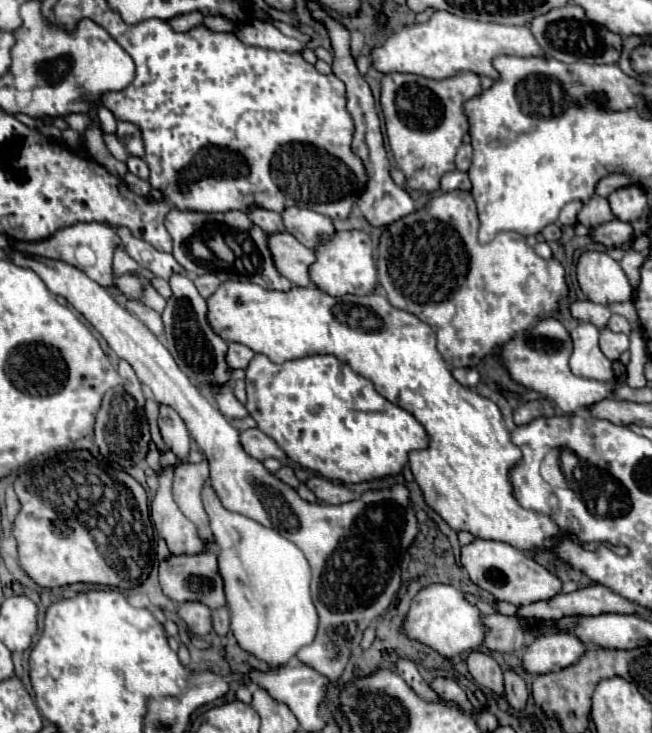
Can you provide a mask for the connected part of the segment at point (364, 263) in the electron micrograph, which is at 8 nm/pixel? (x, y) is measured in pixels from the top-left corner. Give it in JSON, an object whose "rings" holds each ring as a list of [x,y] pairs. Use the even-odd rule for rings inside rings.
{"rings":[[[346,230],[346,232],[336,232],[334,238],[322,238],[318,246],[318,262],[314,264],[314,270],[310,270],[310,276],[320,290],[326,290],[328,294],[334,296],[342,294],[366,296],[376,292],[378,270],[372,258],[370,236],[362,230]]]}

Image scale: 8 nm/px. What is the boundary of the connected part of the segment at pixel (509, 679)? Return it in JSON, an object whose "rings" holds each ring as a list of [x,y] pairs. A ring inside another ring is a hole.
{"rings":[[[514,670],[504,672],[504,694],[512,708],[522,710],[526,706],[526,698],[528,698],[526,682]]]}

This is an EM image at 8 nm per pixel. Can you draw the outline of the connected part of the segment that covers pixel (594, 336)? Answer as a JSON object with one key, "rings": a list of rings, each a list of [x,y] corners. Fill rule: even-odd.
{"rings":[[[580,322],[570,334],[574,342],[574,356],[570,358],[572,372],[598,382],[606,382],[606,378],[612,378],[612,362],[598,348],[600,330],[594,324]]]}

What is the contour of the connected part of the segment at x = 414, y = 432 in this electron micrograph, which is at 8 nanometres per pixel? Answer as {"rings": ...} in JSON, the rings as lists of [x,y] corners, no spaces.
{"rings":[[[254,354],[246,368],[246,394],[250,400],[250,406],[246,400],[250,416],[258,422],[258,428],[264,434],[270,434],[270,438],[286,450],[288,460],[330,480],[336,478],[350,484],[400,474],[408,462],[408,452],[428,446],[426,430],[412,414],[390,404],[374,390],[370,380],[362,378],[348,366],[342,366],[334,356],[306,356],[274,364],[264,354]]]}

